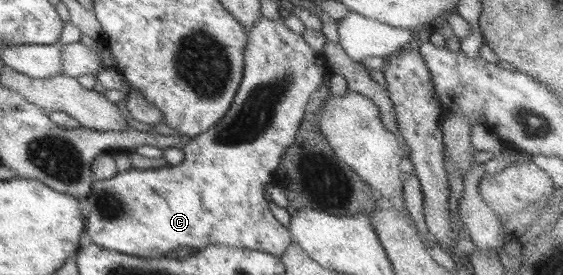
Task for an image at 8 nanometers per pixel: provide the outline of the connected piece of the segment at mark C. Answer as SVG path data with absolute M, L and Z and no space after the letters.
M266 16L258 18L256 24L246 31L247 44L244 48L245 57L245 70L243 80L241 81L239 90L233 99L233 104L221 117L221 120L214 124L214 126L207 132L203 132L200 136L189 140L184 146L184 159L181 164L169 165L165 167L158 167L156 169L136 169L131 167L125 172L118 172L111 178L101 180L93 178L91 192L86 196L91 211L86 218L85 232L90 236L90 239L101 248L121 252L129 256L137 256L139 258L153 259L156 257L163 257L169 254L171 250L177 248L205 248L209 244L224 244L231 248L246 248L247 250L256 250L272 254L273 256L280 257L292 242L290 230L279 223L273 213L269 209L269 201L265 199L266 186L272 182L272 176L277 167L280 165L284 152L296 141L297 133L300 130L300 124L305 116L306 106L313 94L319 91L323 86L322 82L324 74L329 73L327 67L327 60L321 53L315 53L309 48L309 45L304 41L303 34L295 34L286 27L283 18L276 20L269 20Z

